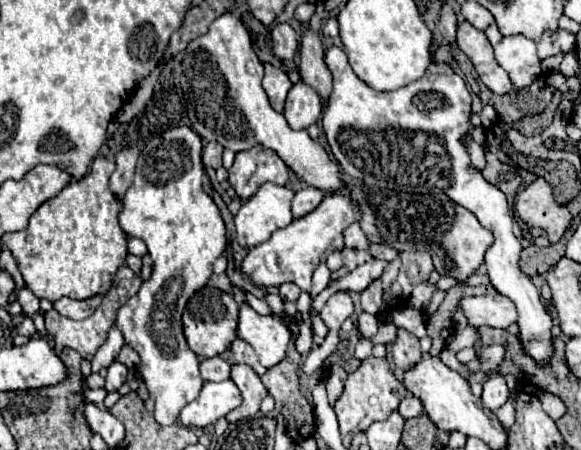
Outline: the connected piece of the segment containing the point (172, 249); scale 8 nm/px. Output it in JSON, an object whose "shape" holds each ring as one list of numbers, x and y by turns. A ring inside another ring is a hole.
{"shape":[[174,128,164,132,162,136,152,138,138,158,136,176,124,196,124,210,120,212,122,230,128,236,136,236,146,242,148,252,154,258,154,266,150,278,144,280,140,290,118,310,116,326,124,334,126,344,140,354,138,374,142,382,148,386,150,398,156,402,154,418,160,424,174,424,178,420,180,410,186,404,190,404,194,398,198,398,202,390,204,380,198,372,200,360,188,348,188,342,184,338,182,312,188,300,196,294,196,290,206,286,208,278,212,276,214,260,226,248,226,228,220,210,216,208,214,200,202,190,204,168,202,168,200,152,202,152,202,140,190,128]]}

